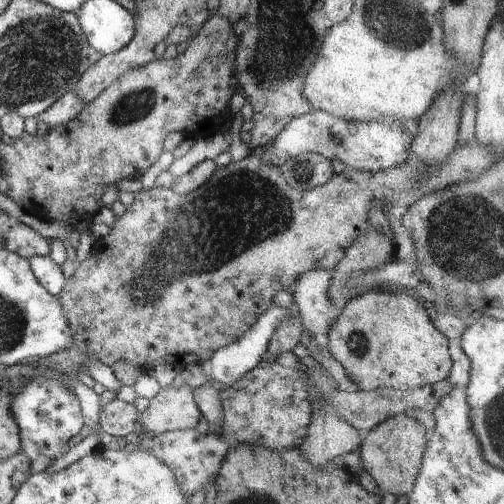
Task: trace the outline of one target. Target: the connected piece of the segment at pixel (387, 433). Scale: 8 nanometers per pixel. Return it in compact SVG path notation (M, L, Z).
M405 413L382 421L373 429L363 433L360 464L376 481L382 495L408 496L413 489L427 447L429 432L422 423Z

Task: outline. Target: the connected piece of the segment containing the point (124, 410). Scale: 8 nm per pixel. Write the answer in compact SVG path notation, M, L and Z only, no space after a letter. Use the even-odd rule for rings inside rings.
M121 397L115 398L101 408L101 430L110 436L127 437L137 429L139 413L133 403L127 403Z

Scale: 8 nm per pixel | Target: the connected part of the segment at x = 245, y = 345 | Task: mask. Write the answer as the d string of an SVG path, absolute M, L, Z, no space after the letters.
M272 304L235 343L214 351L211 357L202 364L205 379L212 378L218 381L218 385L234 383L241 379L244 374L250 372L263 358L267 357L266 352L271 336L282 320L291 315L295 313Z

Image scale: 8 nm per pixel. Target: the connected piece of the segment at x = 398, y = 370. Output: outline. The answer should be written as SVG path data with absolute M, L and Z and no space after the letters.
M362 289L346 302L328 330L328 350L342 364L359 390L393 388L404 391L434 385L448 378L452 359L448 352L450 340L433 325L431 315L430 308L415 296L392 290Z

